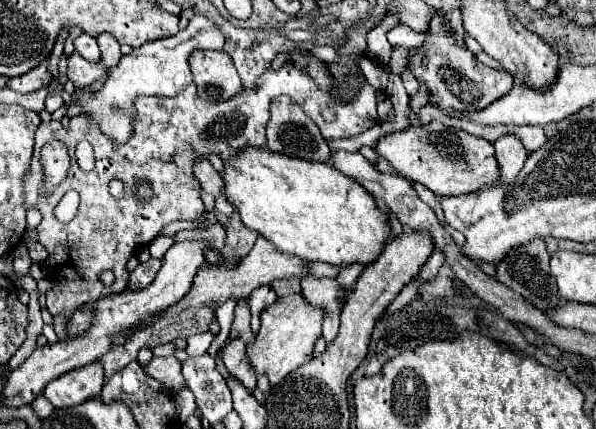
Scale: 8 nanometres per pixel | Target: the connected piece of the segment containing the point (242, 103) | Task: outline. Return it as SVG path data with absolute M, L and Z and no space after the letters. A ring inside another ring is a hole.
M369 20L367 24L357 24L355 30L349 32L349 40L345 46L339 48L339 60L331 64L333 76L339 82L345 82L345 76L349 70L359 76L359 98L349 104L341 106L333 102L331 96L323 94L319 86L293 66L283 66L281 70L271 70L255 82L253 90L245 90L237 94L235 98L211 104L197 96L197 90L193 84L189 84L181 94L173 98L157 98L157 96L137 96L135 98L135 116L133 116L133 132L131 138L125 144L111 142L107 134L101 132L101 128L91 120L87 114L79 114L71 118L69 132L63 128L61 122L51 120L43 122L37 128L35 134L35 148L29 174L23 178L23 194L25 194L25 208L37 208L43 214L41 224L37 226L37 242L43 244L49 252L49 258L43 262L43 268L47 270L47 276L55 280L55 286L45 292L47 298L47 310L51 316L65 316L69 320L73 312L85 304L91 298L111 296L111 288L99 290L95 294L95 282L99 282L99 274L103 270L113 270L117 276L117 282L113 286L127 286L129 284L129 270L127 260L135 254L137 244L147 246L151 244L161 230L177 220L197 220L205 206L199 198L199 182L193 178L193 162L197 156L207 156L209 152L219 154L223 160L227 160L231 154L239 152L243 146L265 146L265 124L269 120L269 100L275 96L289 96L297 102L305 112L309 112L309 118L319 126L321 134L327 140L333 138L351 138L357 136L371 126L379 122L377 116L377 98L375 90L369 86L360 68L355 64L355 58L367 56L367 32L377 22ZM329 108L335 112L335 120L327 122L321 112ZM57 138L69 148L71 156L71 170L69 170L69 182L63 182L55 188L55 192L49 198L41 196L43 183L43 169L40 162L41 146L49 140ZM87 140L91 142L95 150L95 168L93 172L83 172L75 158L75 146ZM119 178L129 188L129 200L115 200L109 194L109 180ZM141 184L147 184L153 190L153 196L149 200L139 200L137 188ZM67 190L77 190L81 196L79 210L75 218L67 224L59 222L53 214L55 206L63 198Z

